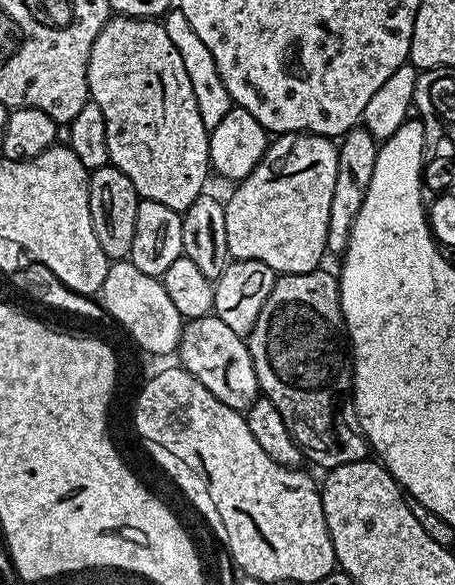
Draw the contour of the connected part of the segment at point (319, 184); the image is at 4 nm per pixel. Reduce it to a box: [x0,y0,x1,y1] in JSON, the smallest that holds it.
[224,131,338,275]

